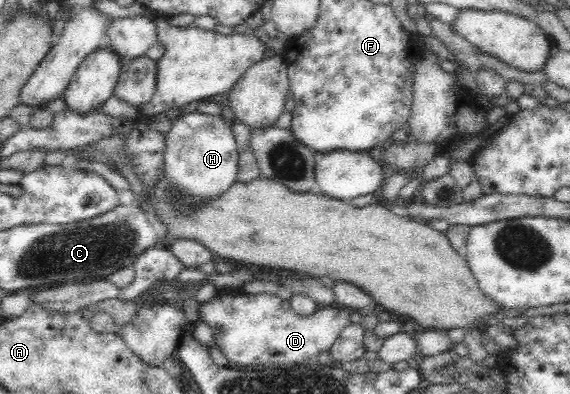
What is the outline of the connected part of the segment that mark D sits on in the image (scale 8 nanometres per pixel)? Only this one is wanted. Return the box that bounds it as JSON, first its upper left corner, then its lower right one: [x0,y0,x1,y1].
[199,288,350,369]

